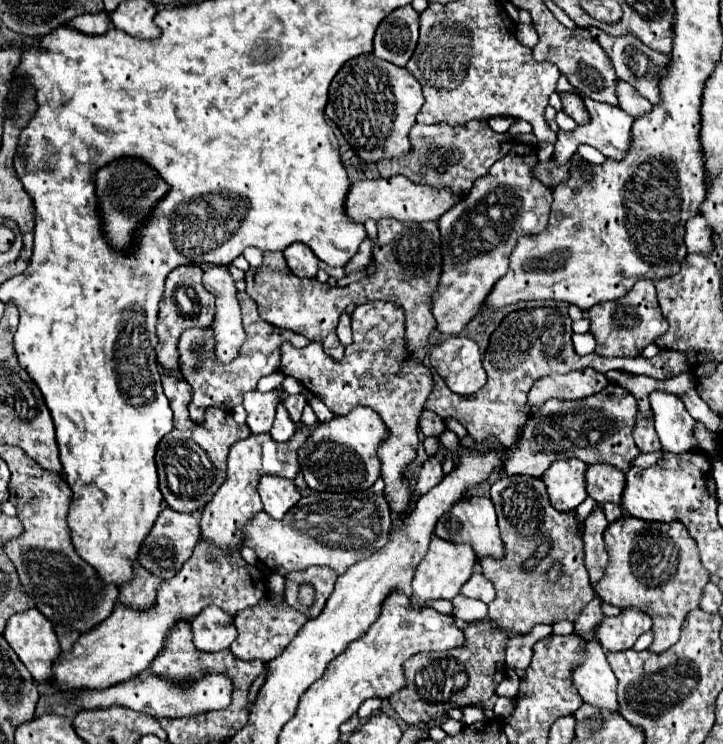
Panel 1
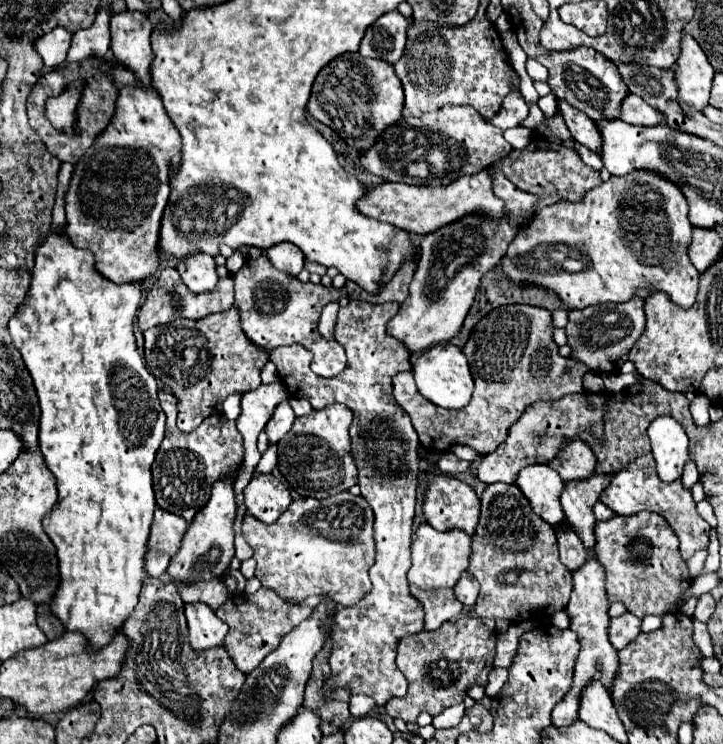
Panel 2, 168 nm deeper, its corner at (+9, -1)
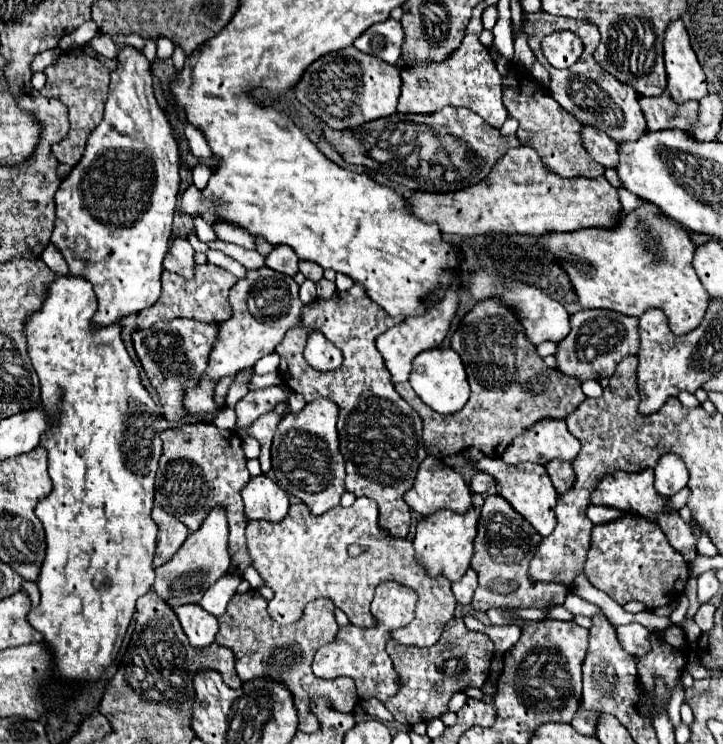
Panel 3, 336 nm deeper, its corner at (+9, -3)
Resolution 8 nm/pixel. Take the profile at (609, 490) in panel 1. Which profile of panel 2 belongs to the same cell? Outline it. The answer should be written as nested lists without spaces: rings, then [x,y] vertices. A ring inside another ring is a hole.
[[[566,441],[558,457],[550,461],[550,467],[554,467],[566,483],[584,481],[596,475],[596,465],[598,465],[596,455],[582,441]]]

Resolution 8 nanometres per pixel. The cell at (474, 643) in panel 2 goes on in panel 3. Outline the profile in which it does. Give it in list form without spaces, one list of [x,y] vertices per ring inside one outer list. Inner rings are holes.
[[[452,619],[446,623],[440,641],[432,647],[408,647],[390,639],[386,651],[394,661],[394,669],[400,679],[400,691],[384,705],[398,723],[410,727],[414,723],[442,717],[448,711],[448,701],[456,691],[482,687],[490,675],[494,643],[488,635],[466,629],[462,619]]]

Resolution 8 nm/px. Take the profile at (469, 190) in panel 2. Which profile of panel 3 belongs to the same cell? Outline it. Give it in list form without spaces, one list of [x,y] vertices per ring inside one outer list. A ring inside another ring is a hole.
[[[526,145],[518,149],[510,149],[498,165],[494,165],[490,177],[486,181],[460,189],[454,193],[416,193],[410,197],[410,209],[416,217],[424,219],[426,223],[438,223],[440,231],[446,235],[446,241],[460,241],[462,237],[474,237],[484,233],[526,233],[526,235],[544,235],[544,233],[570,233],[578,229],[614,229],[620,223],[622,205],[618,191],[606,181],[606,177],[598,179],[584,179],[578,177],[578,181],[562,181],[560,177],[552,177],[542,169],[542,161],[538,161],[538,155],[534,149],[528,149]]]

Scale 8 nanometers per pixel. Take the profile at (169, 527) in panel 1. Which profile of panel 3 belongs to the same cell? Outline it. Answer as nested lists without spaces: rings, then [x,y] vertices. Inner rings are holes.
[[[158,505],[152,507],[152,519],[160,529],[158,531],[156,555],[154,555],[154,567],[160,567],[166,561],[170,561],[172,555],[182,547],[182,543],[188,537],[188,527],[182,521],[178,521],[174,515],[166,513]]]

